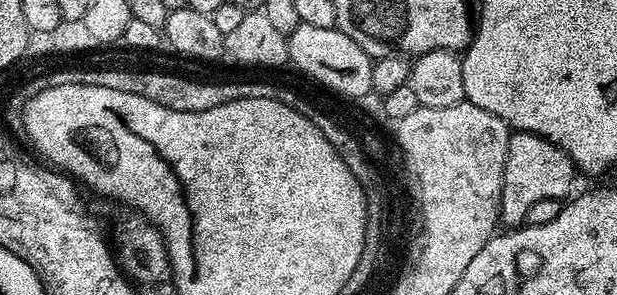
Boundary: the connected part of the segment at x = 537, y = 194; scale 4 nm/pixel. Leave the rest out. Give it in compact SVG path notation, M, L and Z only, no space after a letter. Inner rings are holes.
M521 130L509 133L506 168L502 176L500 222L508 228L525 225L526 212L530 212L530 207L537 200L567 199L573 193L572 181L575 178L578 178L577 168L561 146L555 146L537 134L527 134Z

